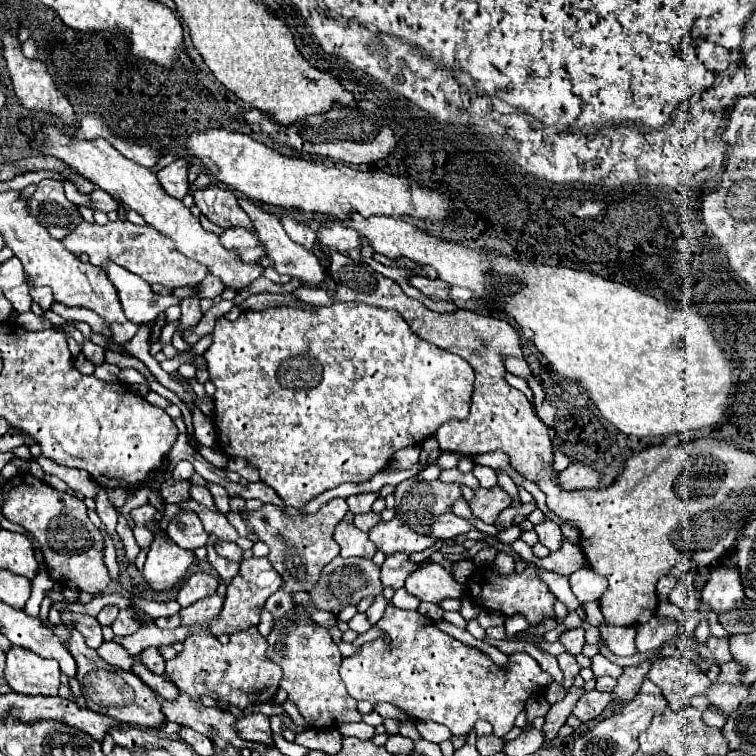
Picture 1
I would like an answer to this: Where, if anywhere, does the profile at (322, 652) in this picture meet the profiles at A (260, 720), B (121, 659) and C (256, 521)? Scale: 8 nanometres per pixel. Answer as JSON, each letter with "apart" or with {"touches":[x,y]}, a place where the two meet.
{"A":"apart","B":"apart","C":{"touches":[284,617]}}

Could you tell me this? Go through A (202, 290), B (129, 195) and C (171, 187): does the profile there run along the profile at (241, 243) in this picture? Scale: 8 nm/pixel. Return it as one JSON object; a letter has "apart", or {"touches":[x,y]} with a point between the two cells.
{"A":"apart","B":{"touches":[225,248]},"C":"apart"}

